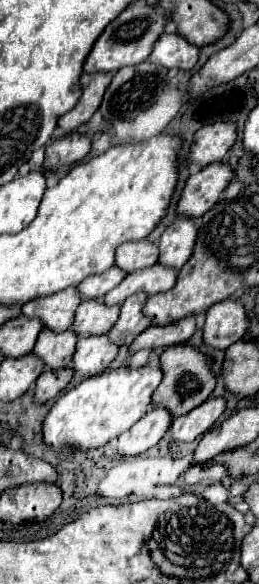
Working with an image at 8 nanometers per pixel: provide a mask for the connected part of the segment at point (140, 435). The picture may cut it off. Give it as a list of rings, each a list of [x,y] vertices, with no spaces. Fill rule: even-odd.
[[[165,408],[149,410],[139,422],[135,422],[125,434],[117,438],[117,452],[121,456],[137,456],[155,446],[169,430],[171,414]]]

